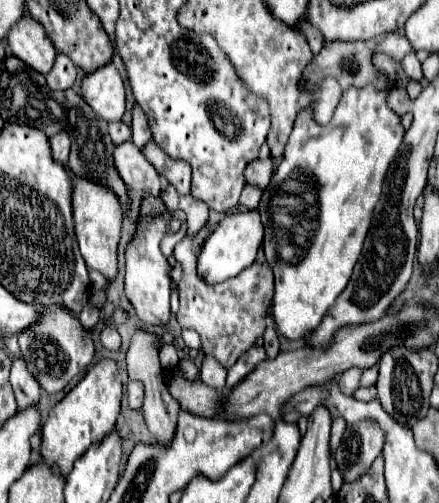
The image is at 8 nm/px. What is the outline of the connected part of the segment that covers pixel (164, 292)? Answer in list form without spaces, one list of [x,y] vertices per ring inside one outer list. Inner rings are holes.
[[[147,194],[141,202],[137,228],[131,244],[125,250],[125,294],[131,300],[137,316],[145,324],[165,326],[171,316],[169,296],[171,296],[171,264],[161,252],[161,240],[169,236],[169,224],[173,220],[173,212],[165,206],[163,198],[157,194]]]

